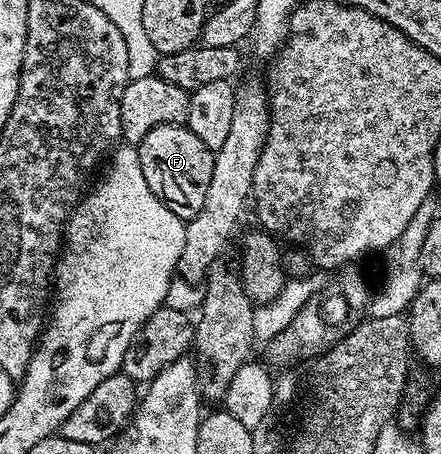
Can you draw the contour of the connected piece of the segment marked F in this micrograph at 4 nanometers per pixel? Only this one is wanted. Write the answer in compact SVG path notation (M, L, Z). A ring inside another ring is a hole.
M183 123L153 127L153 131L149 131L149 135L145 135L145 139L137 148L141 159L141 175L145 175L145 183L149 183L149 191L153 191L153 195L157 195L157 199L161 199L161 203L165 203L165 207L169 207L169 211L173 211L173 215L184 219L195 217L197 211L201 211L201 207L205 207L209 179L213 179L215 155L212 149L205 147L205 143L201 143L201 139L197 139L197 135L193 135L193 131L189 131L186 124Z

